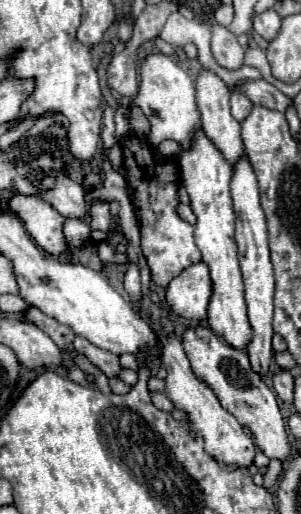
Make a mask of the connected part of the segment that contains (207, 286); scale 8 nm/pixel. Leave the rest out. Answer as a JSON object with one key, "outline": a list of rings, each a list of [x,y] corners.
{"outline":[[[196,262],[180,272],[166,288],[166,302],[170,308],[188,318],[204,322],[208,316],[208,304],[212,298],[210,268],[204,262]]]}

